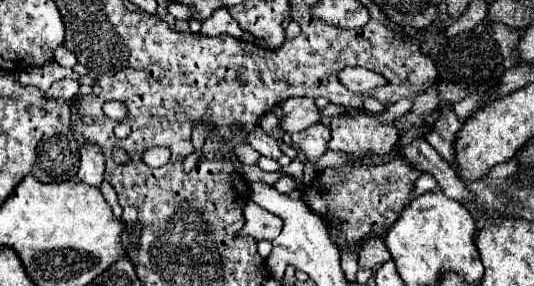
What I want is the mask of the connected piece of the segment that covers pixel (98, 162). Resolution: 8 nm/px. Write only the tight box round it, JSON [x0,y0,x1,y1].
[78,142,104,188]

